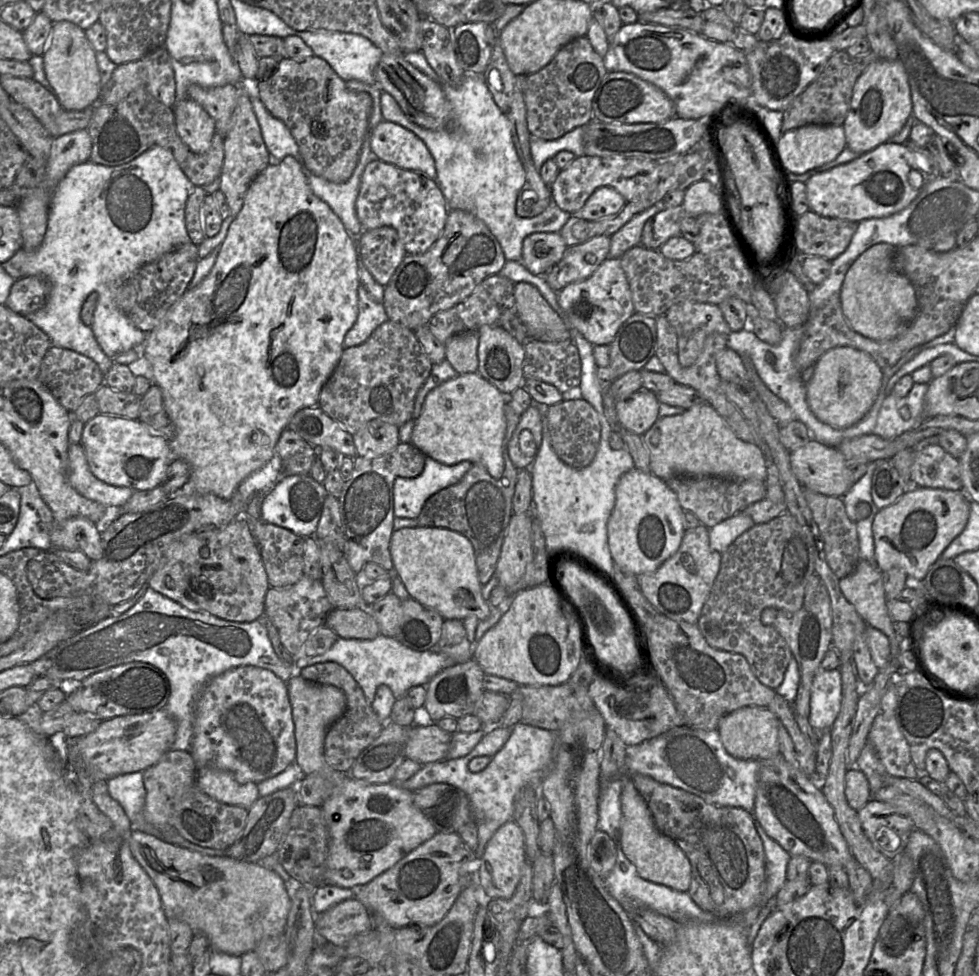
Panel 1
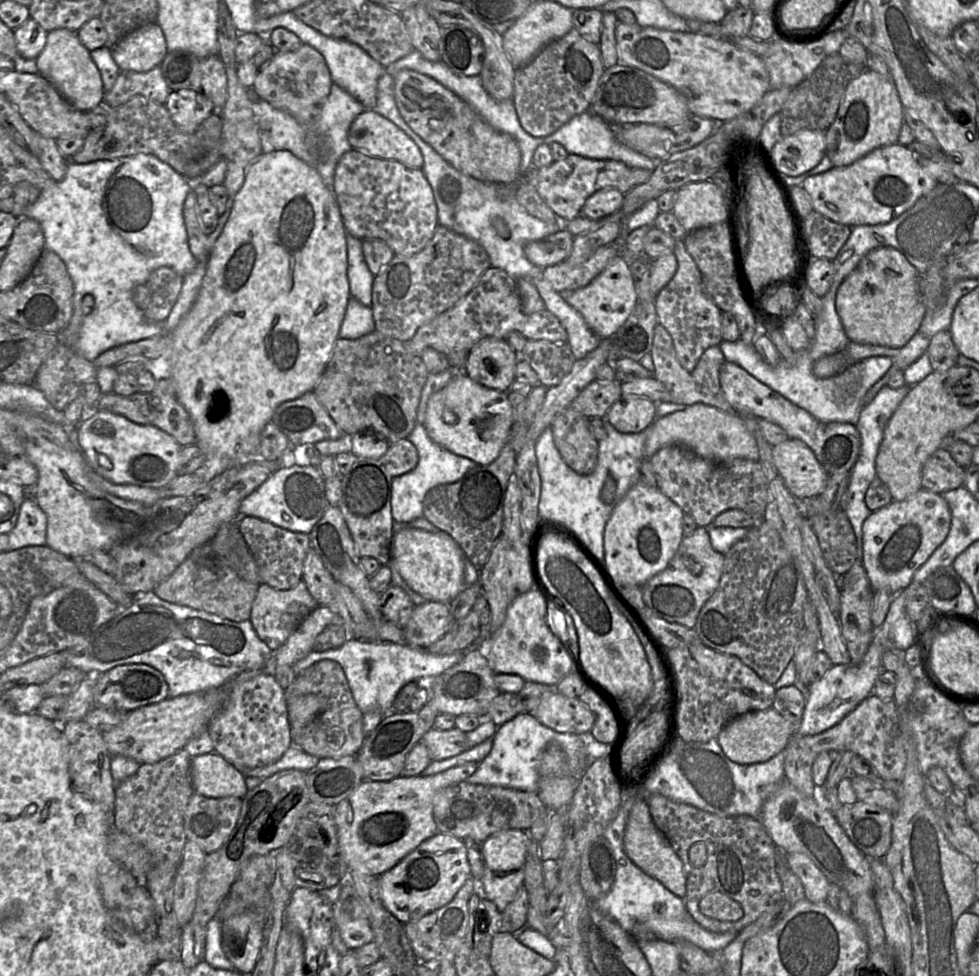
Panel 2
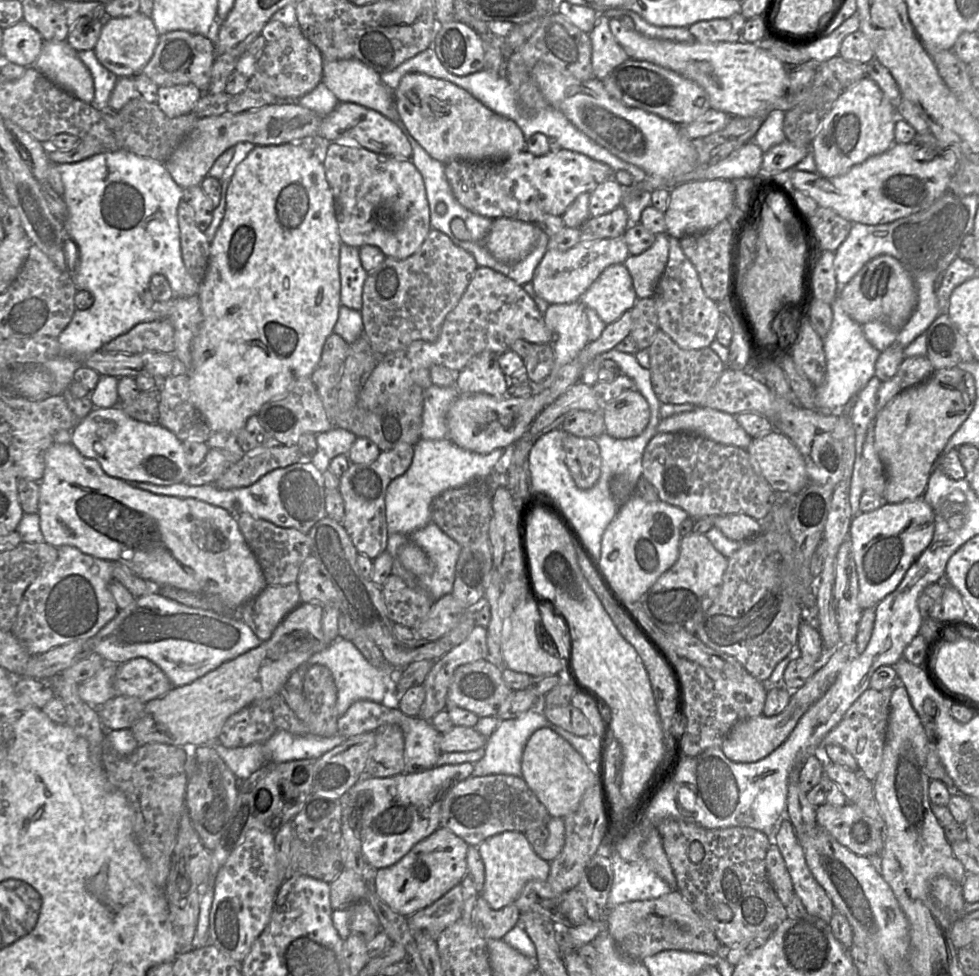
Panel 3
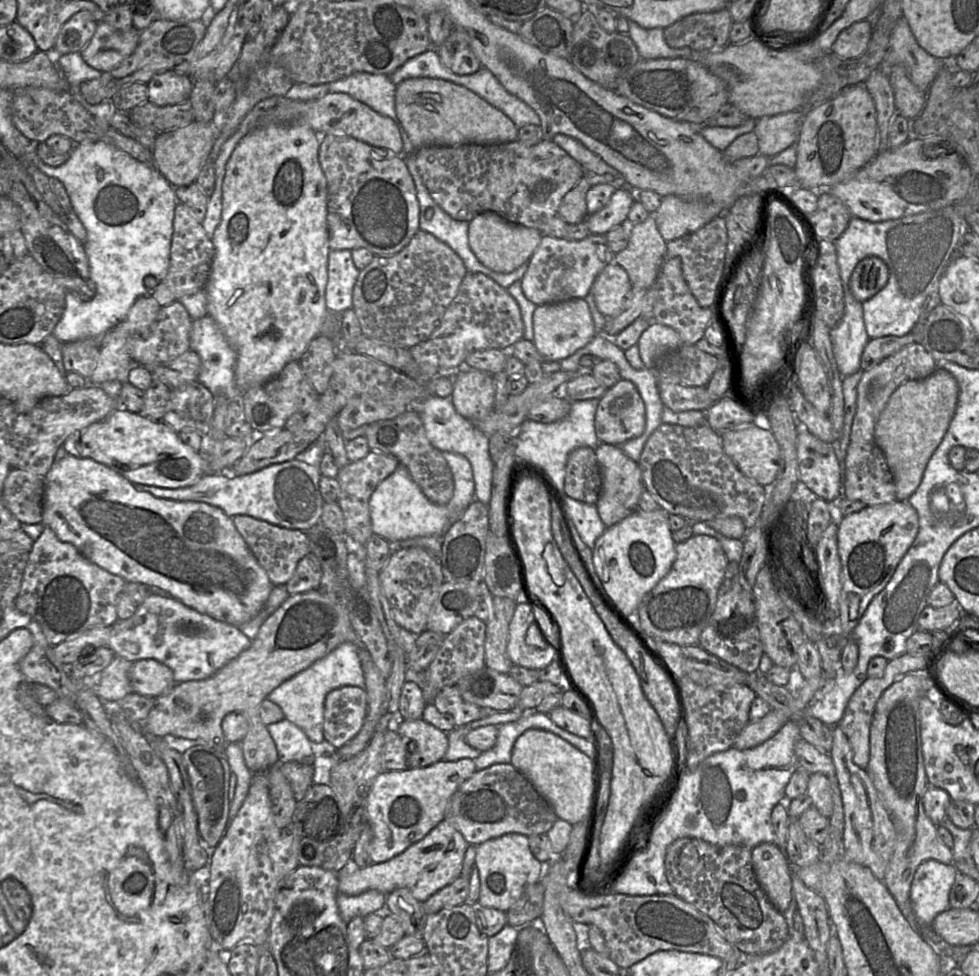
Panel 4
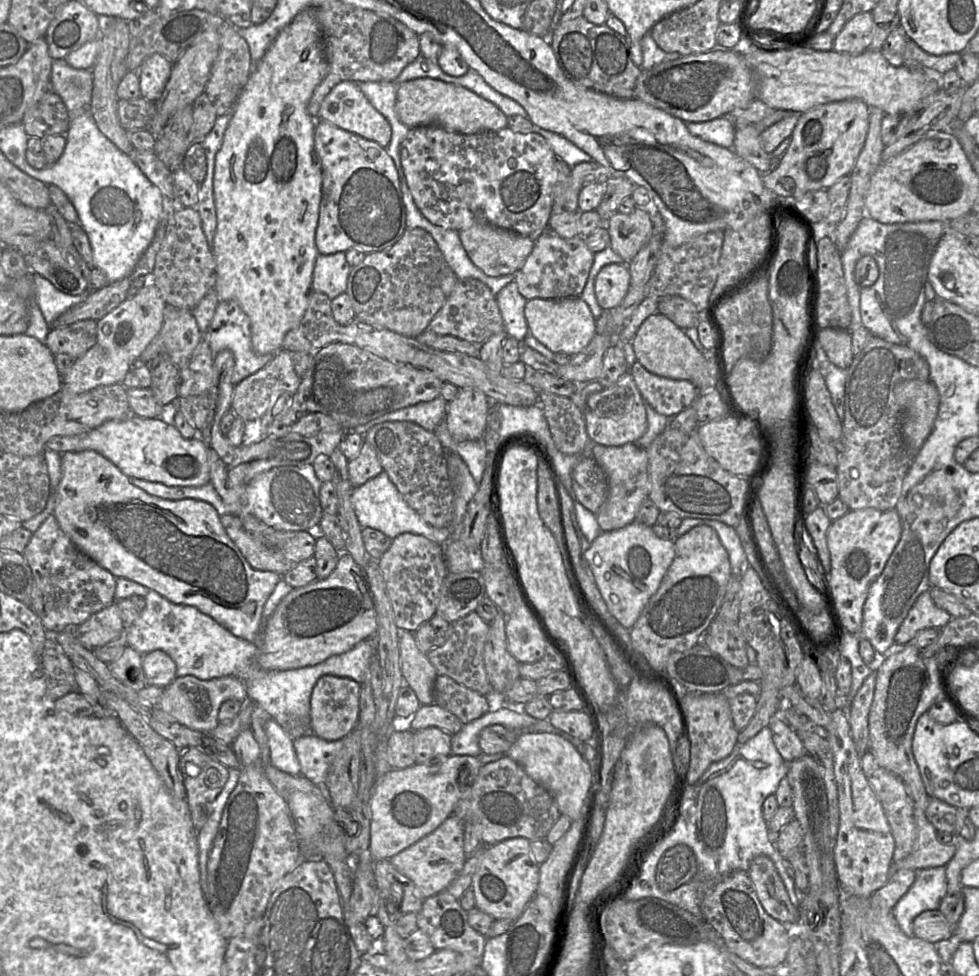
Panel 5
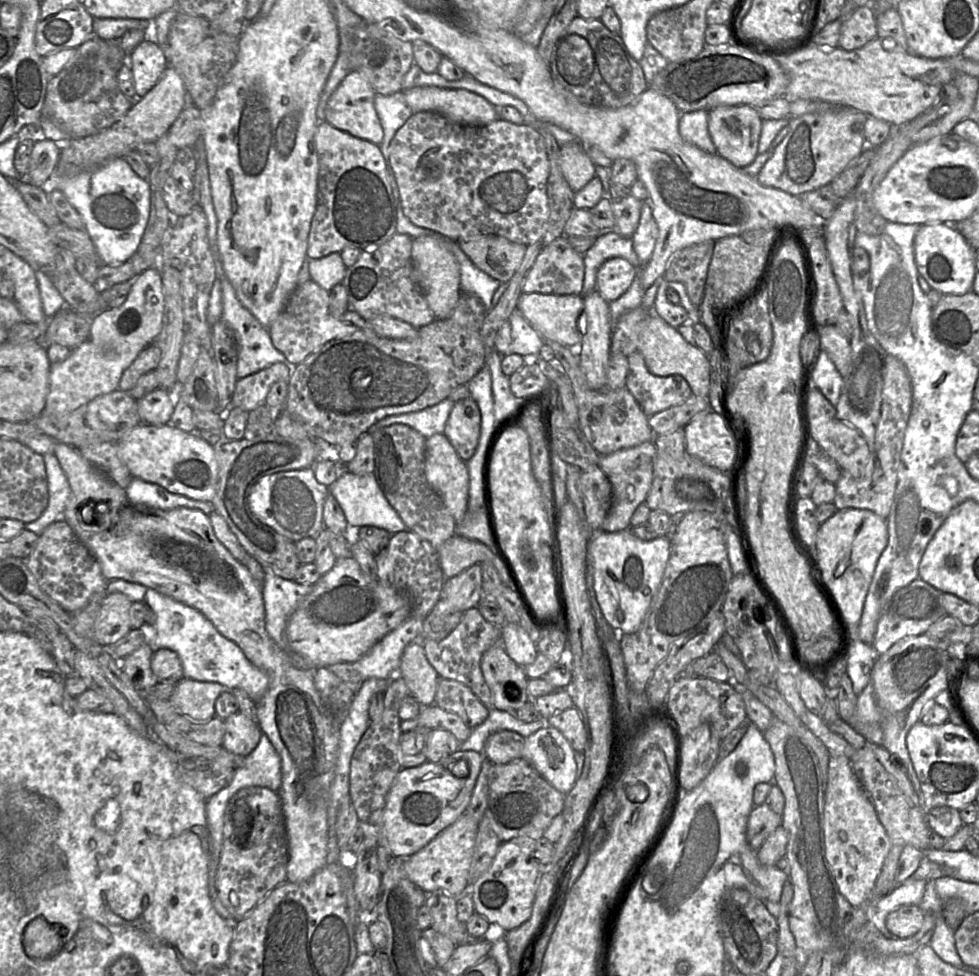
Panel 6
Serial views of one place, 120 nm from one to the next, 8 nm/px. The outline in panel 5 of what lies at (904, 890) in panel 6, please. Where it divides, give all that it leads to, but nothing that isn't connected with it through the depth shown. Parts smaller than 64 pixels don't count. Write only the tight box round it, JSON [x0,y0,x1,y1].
[892,866,947,936]

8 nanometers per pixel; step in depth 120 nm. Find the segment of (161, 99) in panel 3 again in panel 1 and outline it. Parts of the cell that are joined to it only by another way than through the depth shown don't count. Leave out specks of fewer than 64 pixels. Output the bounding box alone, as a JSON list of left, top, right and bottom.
[173,98,216,154]

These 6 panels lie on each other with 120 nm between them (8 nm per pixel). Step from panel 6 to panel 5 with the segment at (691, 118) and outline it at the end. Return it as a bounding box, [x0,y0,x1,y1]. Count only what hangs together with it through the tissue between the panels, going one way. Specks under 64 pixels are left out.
[688,117,735,148]

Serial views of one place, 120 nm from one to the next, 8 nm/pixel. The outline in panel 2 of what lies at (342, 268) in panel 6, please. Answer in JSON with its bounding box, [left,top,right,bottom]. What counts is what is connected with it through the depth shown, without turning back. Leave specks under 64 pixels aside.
[346,235,374,307]

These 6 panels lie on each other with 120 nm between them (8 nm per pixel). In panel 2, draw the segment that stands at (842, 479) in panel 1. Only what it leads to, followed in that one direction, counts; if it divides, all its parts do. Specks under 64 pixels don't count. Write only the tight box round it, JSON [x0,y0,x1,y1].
[772,438,829,499]

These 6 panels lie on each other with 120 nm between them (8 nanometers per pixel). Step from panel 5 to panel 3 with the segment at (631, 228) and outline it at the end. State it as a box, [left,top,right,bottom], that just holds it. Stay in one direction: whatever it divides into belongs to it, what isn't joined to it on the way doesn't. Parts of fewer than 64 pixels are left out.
[623,234,669,298]

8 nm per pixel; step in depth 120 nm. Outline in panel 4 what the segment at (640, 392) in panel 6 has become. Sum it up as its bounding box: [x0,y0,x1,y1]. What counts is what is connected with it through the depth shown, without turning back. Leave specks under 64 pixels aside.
[657,381,715,412]

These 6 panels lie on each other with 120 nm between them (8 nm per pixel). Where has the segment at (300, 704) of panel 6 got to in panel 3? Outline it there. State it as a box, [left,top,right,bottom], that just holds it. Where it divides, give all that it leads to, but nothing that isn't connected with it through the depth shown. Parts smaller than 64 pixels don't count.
[38,443,266,609]

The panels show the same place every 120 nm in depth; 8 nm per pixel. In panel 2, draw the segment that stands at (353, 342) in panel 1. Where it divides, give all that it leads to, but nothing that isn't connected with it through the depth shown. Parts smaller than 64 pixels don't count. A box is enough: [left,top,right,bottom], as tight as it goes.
[338,296,375,339]

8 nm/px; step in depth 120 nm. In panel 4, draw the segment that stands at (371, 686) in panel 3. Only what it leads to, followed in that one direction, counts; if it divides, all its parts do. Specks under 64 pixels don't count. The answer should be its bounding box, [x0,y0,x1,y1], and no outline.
[267,642,365,743]

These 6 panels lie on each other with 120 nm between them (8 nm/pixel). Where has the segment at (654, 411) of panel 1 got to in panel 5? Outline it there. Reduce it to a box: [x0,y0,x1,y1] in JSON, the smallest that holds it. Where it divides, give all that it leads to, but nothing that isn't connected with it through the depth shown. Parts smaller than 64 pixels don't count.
[583,371,647,447]

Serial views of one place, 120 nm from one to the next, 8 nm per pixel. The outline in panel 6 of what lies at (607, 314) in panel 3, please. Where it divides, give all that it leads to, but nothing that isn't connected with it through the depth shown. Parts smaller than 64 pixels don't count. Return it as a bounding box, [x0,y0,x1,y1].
[596,258,638,303]

